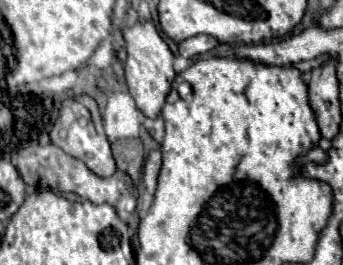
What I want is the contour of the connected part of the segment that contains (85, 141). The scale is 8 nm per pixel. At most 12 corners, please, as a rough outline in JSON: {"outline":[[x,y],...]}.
{"outline":[[74,98],[64,100],[52,144],[100,178],[116,172],[104,130]]}

